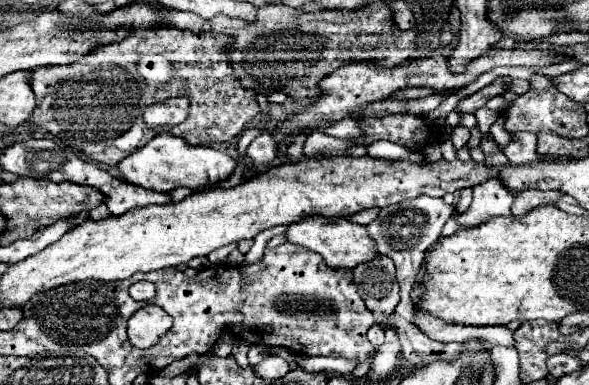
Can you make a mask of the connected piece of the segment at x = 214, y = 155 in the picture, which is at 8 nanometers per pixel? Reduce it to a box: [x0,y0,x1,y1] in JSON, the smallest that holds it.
[117,131,235,191]

